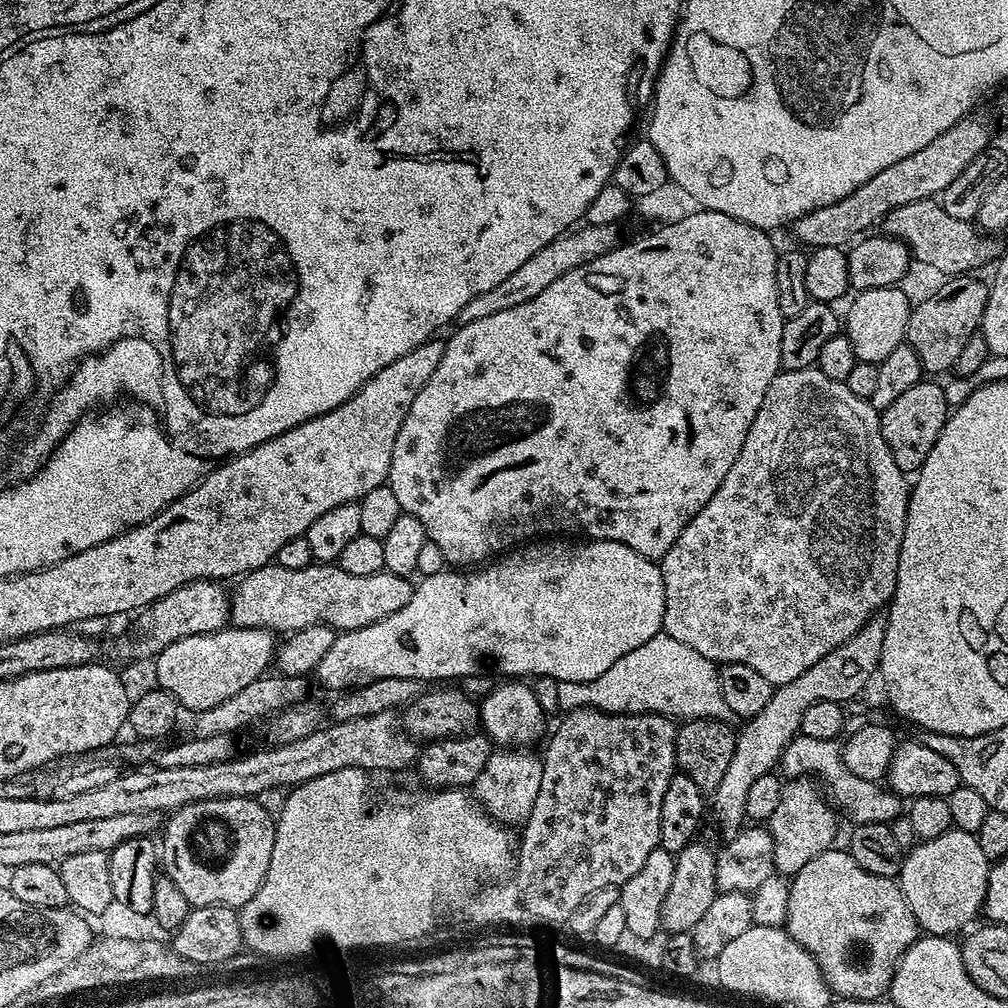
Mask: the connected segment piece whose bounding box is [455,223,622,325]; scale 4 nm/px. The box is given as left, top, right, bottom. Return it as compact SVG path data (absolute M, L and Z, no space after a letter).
M585 223L583 226L573 227L571 230L559 236L554 242L542 246L538 254L526 258L510 278L498 282L498 286L493 286L490 290L482 290L482 294L474 294L466 306L456 315L455 323L457 325L478 322L478 318L490 318L490 314L498 314L501 310L514 310L514 306L522 306L522 302L530 302L530 298L538 298L550 282L562 278L570 270L578 270L578 266L586 266L594 262L594 258L602 258L610 249L617 247L621 243L621 229L615 224L610 226L594 226Z

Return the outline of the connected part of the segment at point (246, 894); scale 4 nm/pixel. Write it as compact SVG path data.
M250 796L194 802L167 817L162 840L163 871L186 894L189 905L244 907L262 886L274 854L276 820Z

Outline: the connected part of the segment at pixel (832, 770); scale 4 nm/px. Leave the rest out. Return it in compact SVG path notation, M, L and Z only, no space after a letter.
M798 734L784 749L778 768L788 778L818 778L819 783L826 789L831 803L841 813L846 812L852 816L853 825L891 824L893 820L905 815L905 801L891 788L875 780L858 778L858 774L850 774L850 770L846 770L842 744L839 739L810 738Z

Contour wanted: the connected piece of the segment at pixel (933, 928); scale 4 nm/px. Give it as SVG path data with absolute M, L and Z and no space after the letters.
M953 826L946 834L938 834L938 838L919 841L916 847L905 855L898 877L900 889L917 925L929 936L951 937L956 934L952 932L958 931L959 928L967 929L973 923L971 920L976 915L981 915L986 898L989 867L990 862L986 854L982 854L982 846L978 846L975 835L964 832L961 828Z

